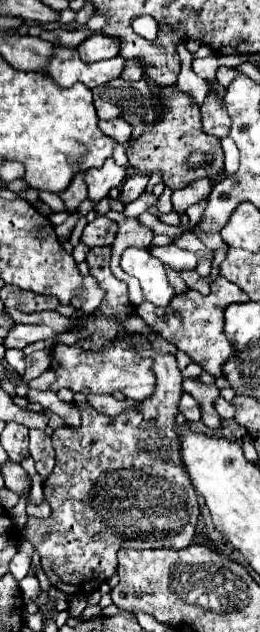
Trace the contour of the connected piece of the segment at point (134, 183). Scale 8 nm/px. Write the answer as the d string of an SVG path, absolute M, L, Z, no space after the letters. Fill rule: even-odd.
M141 173L129 177L129 179L123 183L123 187L121 187L119 199L121 199L125 205L131 203L131 201L135 201L135 199L145 191L147 181L149 181L149 177L147 177L147 175L141 175Z

